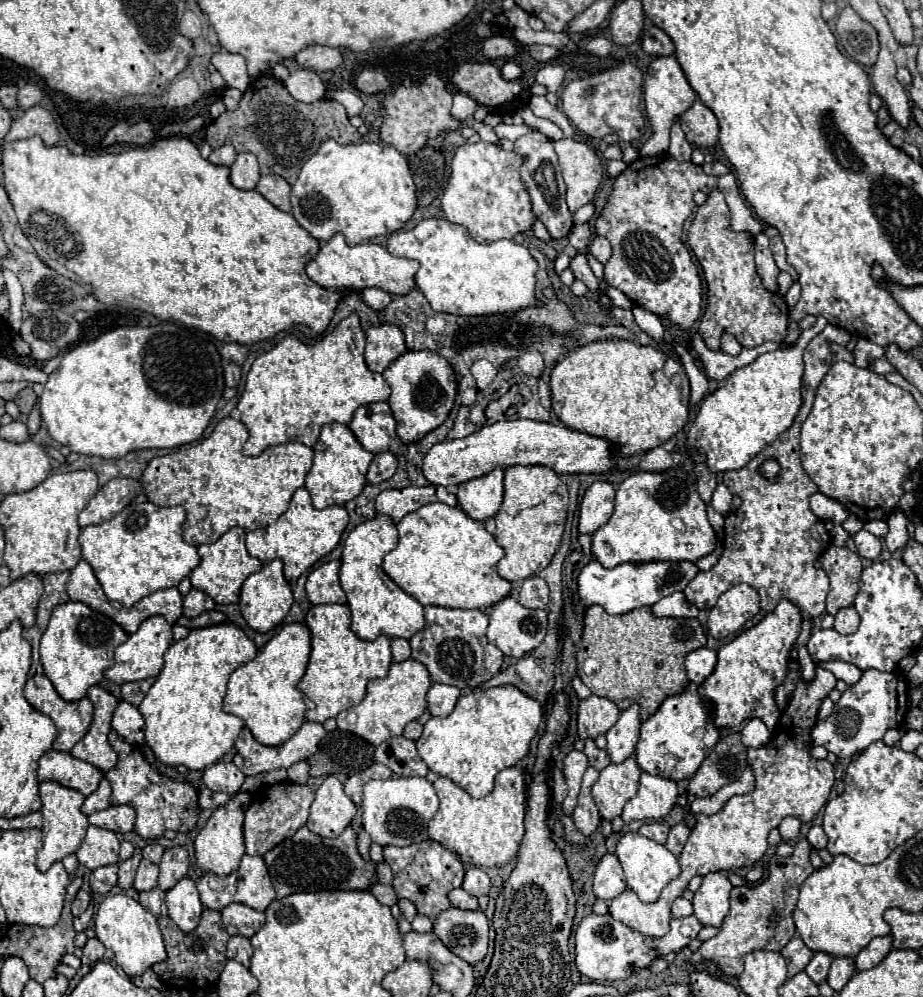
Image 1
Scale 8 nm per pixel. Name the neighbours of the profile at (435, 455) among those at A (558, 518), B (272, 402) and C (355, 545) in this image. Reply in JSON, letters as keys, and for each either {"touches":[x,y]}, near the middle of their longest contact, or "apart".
{"A":{"touches":[534,464]},"B":"apart","C":"apart"}

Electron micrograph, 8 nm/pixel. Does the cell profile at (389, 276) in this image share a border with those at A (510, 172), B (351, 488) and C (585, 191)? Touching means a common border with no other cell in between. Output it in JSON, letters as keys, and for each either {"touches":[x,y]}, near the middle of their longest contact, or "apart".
{"A":"apart","B":"apart","C":"apart"}

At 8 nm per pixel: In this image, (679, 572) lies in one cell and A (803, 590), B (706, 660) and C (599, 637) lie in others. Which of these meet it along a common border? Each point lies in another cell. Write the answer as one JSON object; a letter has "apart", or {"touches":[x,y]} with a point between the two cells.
{"A":{"touches":[690,581]},"B":"apart","C":{"touches":[615,614]}}

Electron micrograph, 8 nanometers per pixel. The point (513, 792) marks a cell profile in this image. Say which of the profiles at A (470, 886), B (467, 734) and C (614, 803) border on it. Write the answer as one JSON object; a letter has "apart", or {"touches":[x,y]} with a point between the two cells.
{"A":{"touches":[475,866]},"B":{"touches":[467,792]},"C":"apart"}

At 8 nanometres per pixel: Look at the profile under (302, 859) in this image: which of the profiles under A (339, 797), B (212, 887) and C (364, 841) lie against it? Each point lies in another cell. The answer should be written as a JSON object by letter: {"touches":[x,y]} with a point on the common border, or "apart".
{"A":{"touches":[325,836]},"B":{"touches":[270,878]},"C":{"touches":[358,850]}}

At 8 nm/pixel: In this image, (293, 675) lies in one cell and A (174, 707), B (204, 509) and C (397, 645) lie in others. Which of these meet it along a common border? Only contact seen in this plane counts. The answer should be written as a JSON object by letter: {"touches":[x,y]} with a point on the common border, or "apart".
{"A":{"touches":[226,690]},"B":"apart","C":"apart"}

